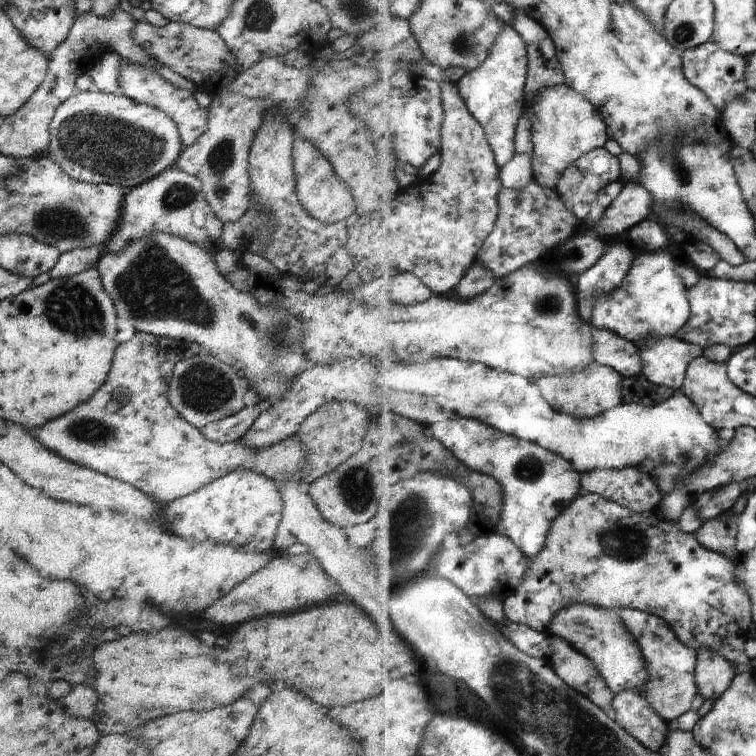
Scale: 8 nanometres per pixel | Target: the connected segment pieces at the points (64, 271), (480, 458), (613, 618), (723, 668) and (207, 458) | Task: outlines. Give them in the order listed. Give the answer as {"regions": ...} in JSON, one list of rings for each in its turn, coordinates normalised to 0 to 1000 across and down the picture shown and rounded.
{"regions":[[[[119,325],[119,328],[102,328],[79,337],[74,352],[66,357],[69,370],[101,365],[118,354],[128,352],[138,335],[136,327]]],[[[624,553],[583,556],[569,563],[582,581],[619,619],[656,632],[667,651],[667,685],[656,701],[675,709],[701,738],[709,738],[721,725],[741,680],[757,669],[771,647],[771,627],[742,601],[685,579],[683,574],[661,571],[644,558]]],[[[759,799],[733,817],[729,839],[749,844],[766,861],[783,870],[813,918],[852,915],[860,899],[857,876],[847,849],[815,808],[784,799]]],[[[937,857],[925,861],[922,903],[925,917],[934,926],[950,929],[966,913],[975,894],[974,881],[958,865],[947,865]]],[[[180,438],[173,450],[156,456],[140,505],[127,516],[127,521],[119,529],[101,537],[90,548],[61,558],[56,566],[41,569],[40,574],[61,593],[79,601],[82,606],[173,640],[213,668],[221,668],[238,657],[262,651],[279,638],[302,630],[310,622],[333,622],[339,627],[352,630],[354,635],[361,635],[370,646],[381,638],[394,638],[394,643],[402,646],[405,642],[399,639],[399,632],[402,632],[405,601],[393,575],[376,579],[347,595],[328,593],[315,582],[291,587],[267,577],[263,567],[230,542],[222,529],[222,516],[230,484],[246,474],[238,455],[241,451]]]]}

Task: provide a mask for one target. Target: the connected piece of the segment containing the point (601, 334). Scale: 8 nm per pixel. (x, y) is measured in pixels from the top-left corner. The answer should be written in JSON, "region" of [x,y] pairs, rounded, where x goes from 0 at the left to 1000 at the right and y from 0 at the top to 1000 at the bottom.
{"region":[[[786,434],[786,474],[791,480],[807,484],[827,499],[852,495],[849,466],[840,452],[810,439]]]}

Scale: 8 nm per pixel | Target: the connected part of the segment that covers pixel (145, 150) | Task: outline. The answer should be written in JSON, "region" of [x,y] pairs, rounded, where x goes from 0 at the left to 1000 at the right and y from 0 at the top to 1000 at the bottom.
{"region":[[[127,119],[101,122],[77,140],[66,161],[66,188],[61,206],[103,241],[156,245],[171,251],[228,222],[242,194],[230,159],[206,140],[177,135],[159,120],[143,123]]]}

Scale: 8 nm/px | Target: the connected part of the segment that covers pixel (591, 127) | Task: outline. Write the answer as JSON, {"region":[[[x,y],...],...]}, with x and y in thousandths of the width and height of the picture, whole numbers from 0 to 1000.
{"region":[[[754,112],[730,114],[714,122],[708,134],[700,135],[701,153],[706,161],[706,230],[717,246],[738,249],[749,225],[775,204],[799,196],[807,188],[806,167],[796,148]]]}

